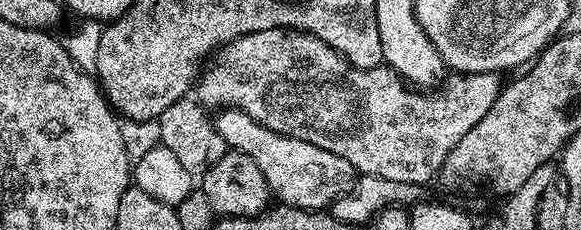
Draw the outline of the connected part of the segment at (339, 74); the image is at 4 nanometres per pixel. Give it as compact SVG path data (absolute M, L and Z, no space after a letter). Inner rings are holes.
M273 28L244 34L218 49L213 59L201 69L196 81L196 99L210 110L219 106L238 108L248 114L248 118L260 122L260 126L281 136L300 138L300 142L312 142L312 146L320 146L320 150L328 150L328 154L340 154L344 162L354 167L355 173L426 186L433 176L435 179L441 173L456 142L460 142L460 138L464 138L464 134L492 110L504 87L502 78L497 72L450 74L441 87L434 90L439 92L427 94L422 90L411 90L389 66L353 68L320 38L292 28Z

